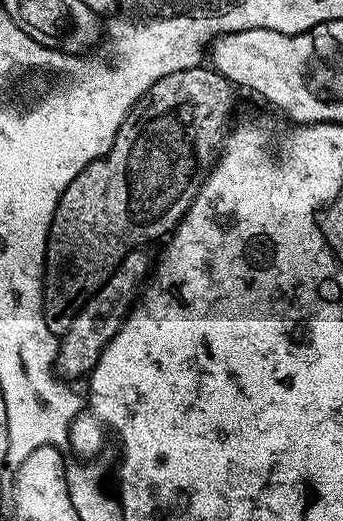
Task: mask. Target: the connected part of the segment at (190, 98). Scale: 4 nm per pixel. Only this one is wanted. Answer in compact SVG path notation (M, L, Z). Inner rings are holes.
M207 64L178 70L157 80L157 84L153 84L153 88L149 88L127 113L107 155L90 162L67 185L47 237L43 315L49 332L61 336L71 327L77 312L102 290L128 252L146 247L146 242L154 238L170 235L179 225L223 149L232 125L235 93L236 87Z

